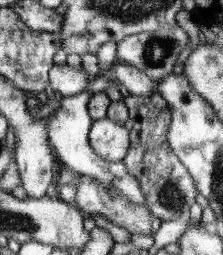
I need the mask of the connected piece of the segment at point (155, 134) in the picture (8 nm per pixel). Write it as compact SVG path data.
M157 94L129 95L123 98L127 105L133 128L130 130L129 148L122 160L128 173L132 174L141 185L143 205L150 208L153 217L159 220L187 220L189 208L196 203L195 181L186 166L178 159L170 147L167 131L171 126L172 116L169 106Z

